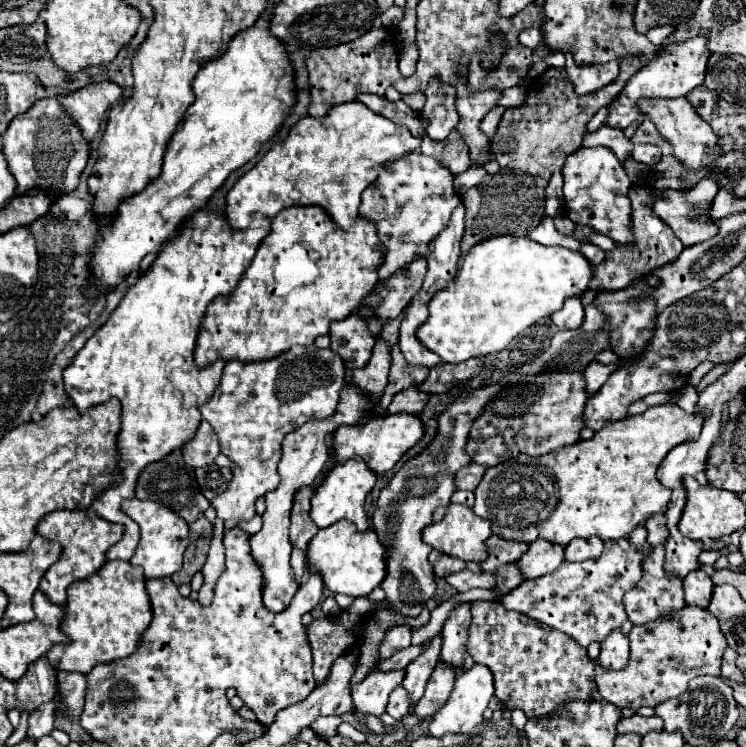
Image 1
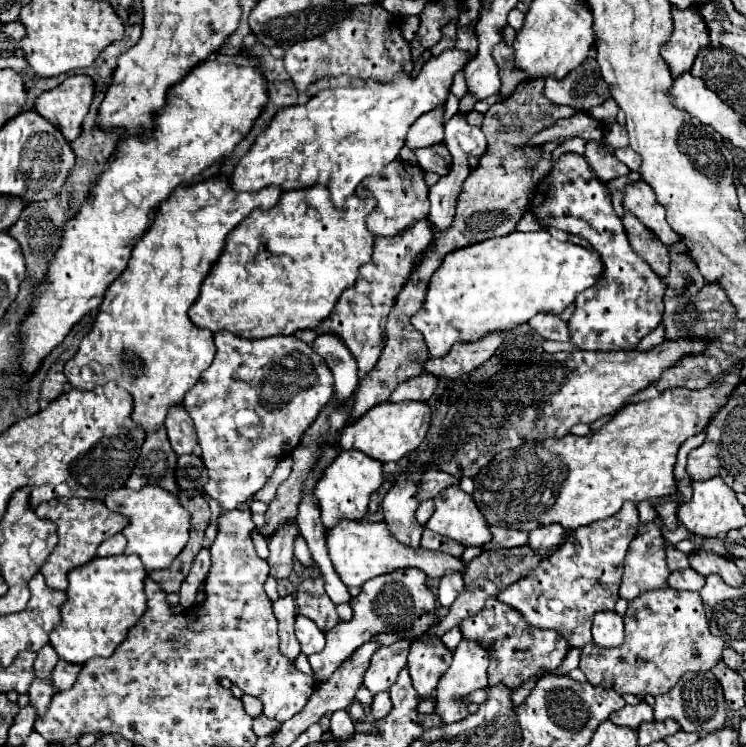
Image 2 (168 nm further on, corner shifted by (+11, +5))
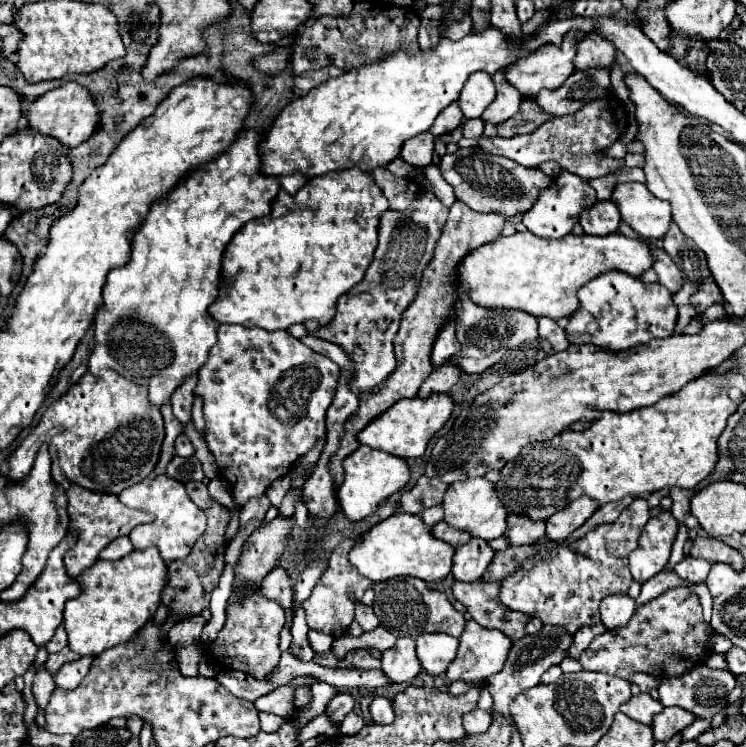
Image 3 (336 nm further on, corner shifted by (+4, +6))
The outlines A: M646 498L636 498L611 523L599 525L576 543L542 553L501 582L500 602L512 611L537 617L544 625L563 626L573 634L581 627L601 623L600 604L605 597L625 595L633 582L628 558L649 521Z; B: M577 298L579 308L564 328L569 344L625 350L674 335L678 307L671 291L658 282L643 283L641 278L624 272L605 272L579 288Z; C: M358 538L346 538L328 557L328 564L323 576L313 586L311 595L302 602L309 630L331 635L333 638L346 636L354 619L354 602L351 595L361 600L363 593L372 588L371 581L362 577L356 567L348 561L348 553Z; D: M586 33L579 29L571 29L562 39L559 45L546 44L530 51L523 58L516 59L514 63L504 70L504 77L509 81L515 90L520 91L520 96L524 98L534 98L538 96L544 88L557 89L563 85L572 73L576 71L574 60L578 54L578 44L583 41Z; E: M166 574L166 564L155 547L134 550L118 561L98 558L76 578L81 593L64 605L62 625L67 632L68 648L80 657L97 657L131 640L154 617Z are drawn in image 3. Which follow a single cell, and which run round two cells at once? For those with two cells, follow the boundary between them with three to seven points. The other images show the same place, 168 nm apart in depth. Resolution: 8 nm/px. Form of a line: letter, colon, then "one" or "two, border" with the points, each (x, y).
A: one
B: one
C: one
D: one
E: one

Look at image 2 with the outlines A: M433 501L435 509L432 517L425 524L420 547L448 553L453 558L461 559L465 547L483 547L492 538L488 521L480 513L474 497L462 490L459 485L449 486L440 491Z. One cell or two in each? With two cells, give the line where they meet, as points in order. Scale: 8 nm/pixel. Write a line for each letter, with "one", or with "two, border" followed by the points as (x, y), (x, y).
A: two, border (425, 528), (427, 527), (441, 535), (450, 537), (464, 547)

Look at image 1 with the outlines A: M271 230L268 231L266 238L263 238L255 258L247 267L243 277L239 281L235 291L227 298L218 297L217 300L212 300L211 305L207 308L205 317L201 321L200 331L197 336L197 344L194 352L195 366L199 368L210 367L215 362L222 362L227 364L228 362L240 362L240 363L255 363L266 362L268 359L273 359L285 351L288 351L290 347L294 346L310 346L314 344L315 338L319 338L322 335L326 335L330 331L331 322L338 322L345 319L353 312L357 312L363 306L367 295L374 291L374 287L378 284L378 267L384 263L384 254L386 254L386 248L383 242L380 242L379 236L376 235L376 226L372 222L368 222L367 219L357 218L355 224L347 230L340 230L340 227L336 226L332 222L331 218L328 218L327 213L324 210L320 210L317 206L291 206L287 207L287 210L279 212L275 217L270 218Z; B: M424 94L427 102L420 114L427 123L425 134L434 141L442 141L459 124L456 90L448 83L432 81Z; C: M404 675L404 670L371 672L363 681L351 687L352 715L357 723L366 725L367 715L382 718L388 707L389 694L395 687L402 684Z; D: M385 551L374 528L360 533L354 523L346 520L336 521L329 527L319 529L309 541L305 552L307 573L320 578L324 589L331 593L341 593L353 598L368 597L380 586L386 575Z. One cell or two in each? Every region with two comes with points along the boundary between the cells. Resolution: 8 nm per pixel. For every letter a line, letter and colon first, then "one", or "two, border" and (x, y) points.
A: one
B: one
C: one
D: one

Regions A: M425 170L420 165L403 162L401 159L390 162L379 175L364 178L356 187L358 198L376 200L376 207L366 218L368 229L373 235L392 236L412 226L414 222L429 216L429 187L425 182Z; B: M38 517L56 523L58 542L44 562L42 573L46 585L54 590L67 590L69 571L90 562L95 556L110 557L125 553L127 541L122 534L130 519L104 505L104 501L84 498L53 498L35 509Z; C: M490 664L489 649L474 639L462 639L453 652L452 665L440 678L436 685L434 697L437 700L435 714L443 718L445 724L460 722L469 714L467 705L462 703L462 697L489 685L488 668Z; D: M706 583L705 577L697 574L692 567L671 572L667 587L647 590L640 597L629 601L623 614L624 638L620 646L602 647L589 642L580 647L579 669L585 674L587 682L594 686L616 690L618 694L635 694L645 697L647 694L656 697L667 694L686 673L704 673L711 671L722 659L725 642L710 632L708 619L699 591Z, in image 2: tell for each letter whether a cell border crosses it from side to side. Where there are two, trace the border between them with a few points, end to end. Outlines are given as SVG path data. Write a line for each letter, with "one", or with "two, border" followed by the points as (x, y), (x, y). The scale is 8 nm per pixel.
A: one
B: two, border (121, 533), (119, 532), (108, 537), (96, 549), (97, 554)
C: one
D: two, border (667, 586), (669, 585), (676, 589), (698, 591)

